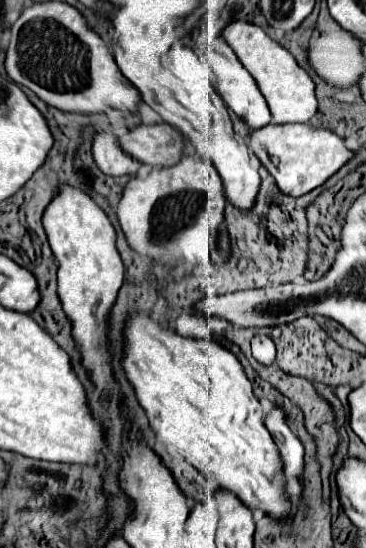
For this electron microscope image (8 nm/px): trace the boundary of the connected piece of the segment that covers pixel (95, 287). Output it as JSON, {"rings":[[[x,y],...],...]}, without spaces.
{"rings":[[[60,183],[56,195],[46,205],[42,225],[58,263],[58,295],[64,313],[74,325],[74,339],[80,347],[82,361],[92,375],[92,381],[104,391],[112,393],[118,389],[112,369],[110,355],[104,347],[106,341],[106,319],[108,309],[116,301],[118,289],[124,283],[124,261],[116,247],[116,229],[108,219],[106,211],[94,203],[94,199],[68,183]]]}

